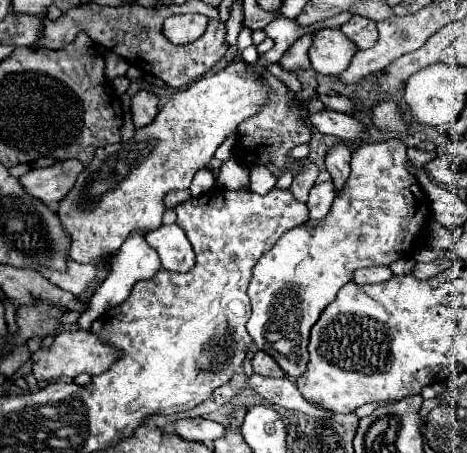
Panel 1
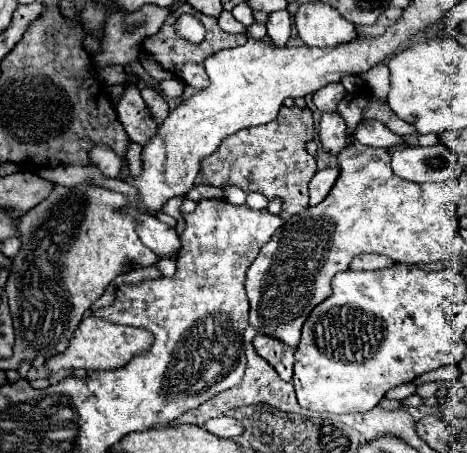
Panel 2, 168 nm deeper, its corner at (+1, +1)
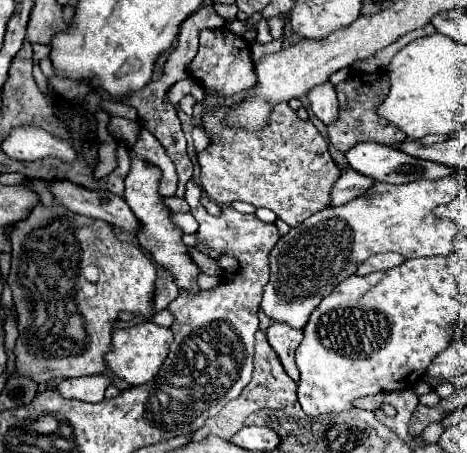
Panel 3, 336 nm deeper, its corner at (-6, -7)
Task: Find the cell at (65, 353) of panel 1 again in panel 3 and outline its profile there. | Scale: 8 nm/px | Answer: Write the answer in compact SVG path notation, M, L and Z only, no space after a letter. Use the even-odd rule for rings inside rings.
M153 322L131 326L125 330L113 330L111 334L111 350L105 354L105 364L111 370L111 374L129 386L139 386L155 378L159 372L163 360L167 358L169 346L171 346L173 334L169 328L157 326Z

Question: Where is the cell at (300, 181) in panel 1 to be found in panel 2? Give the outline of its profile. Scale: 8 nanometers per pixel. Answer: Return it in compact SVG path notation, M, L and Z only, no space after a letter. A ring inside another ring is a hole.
M282 106L276 120L240 130L226 140L220 148L200 162L200 172L210 186L224 188L228 184L242 188L246 194L260 192L268 200L280 198L280 218L288 220L308 206L308 182L316 174L316 158L306 152L306 144L314 140L314 120L308 108Z

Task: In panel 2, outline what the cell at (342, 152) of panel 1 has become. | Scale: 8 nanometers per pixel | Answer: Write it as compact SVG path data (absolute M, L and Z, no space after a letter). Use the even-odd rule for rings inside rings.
M322 112L320 118L320 142L324 146L324 152L328 154L340 154L346 142L346 124L344 118L338 112Z

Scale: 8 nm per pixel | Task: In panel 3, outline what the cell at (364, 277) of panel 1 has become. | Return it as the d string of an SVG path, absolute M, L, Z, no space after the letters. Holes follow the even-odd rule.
M377 254L377 256L371 256L369 260L365 260L361 266L359 266L359 270L357 270L357 274L359 276L367 276L367 274L371 274L371 272L385 272L385 270L391 270L391 268L395 268L395 266L399 266L399 264L403 264L403 256L399 256L399 254Z

